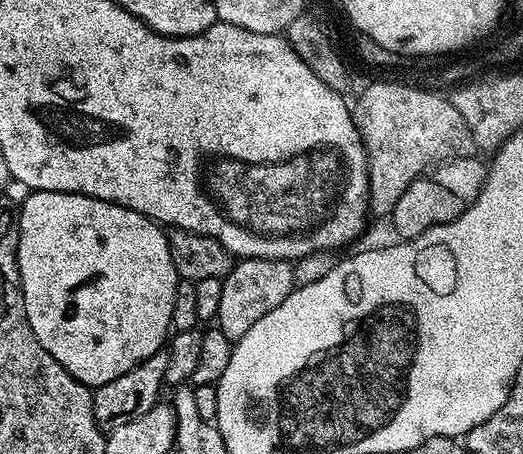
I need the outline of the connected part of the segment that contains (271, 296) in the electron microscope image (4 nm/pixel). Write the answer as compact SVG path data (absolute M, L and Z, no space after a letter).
M245 257L232 264L221 284L217 328L234 343L243 338L245 331L249 331L257 319L265 319L273 307L281 307L281 303L285 303L291 290L296 288L295 266L292 262L281 259Z

